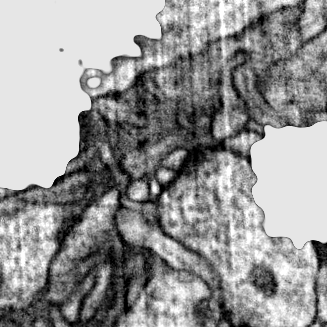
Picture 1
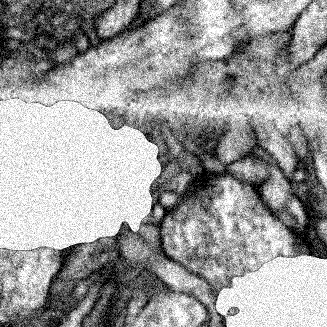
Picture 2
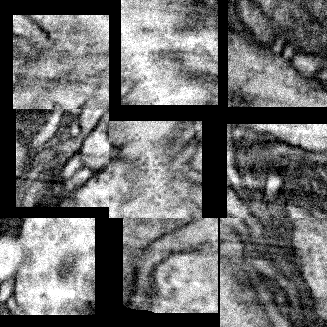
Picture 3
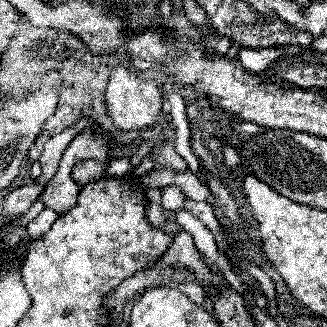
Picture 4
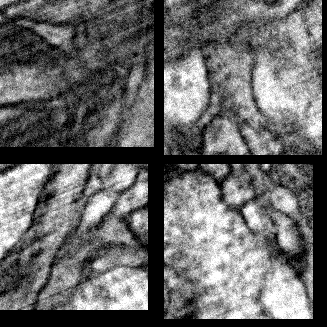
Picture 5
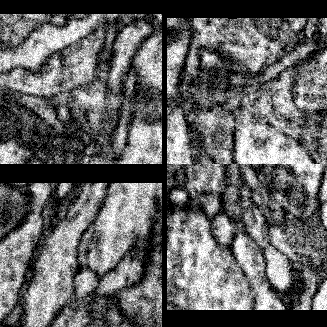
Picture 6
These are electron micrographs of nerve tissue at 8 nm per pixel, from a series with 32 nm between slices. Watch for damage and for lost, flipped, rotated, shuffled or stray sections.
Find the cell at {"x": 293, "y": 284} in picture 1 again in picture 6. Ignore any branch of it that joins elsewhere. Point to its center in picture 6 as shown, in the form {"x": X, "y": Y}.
{"x": 182, "y": 263}

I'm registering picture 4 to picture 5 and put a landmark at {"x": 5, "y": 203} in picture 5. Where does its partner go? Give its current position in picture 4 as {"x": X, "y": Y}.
{"x": 291, "y": 232}

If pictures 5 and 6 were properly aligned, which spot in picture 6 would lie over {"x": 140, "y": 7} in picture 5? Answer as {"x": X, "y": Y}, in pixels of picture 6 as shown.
{"x": 124, "y": 78}

